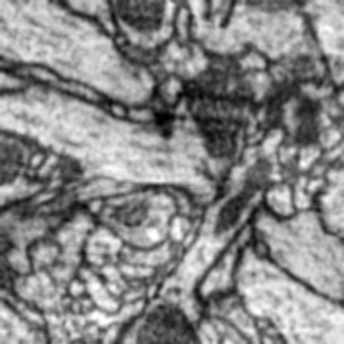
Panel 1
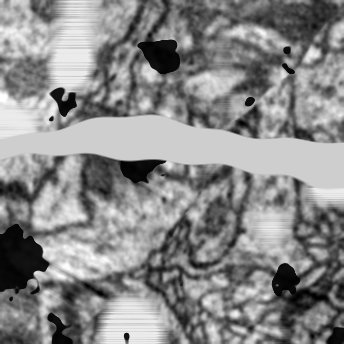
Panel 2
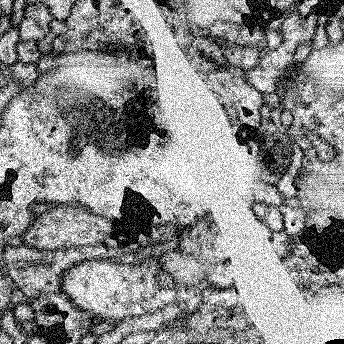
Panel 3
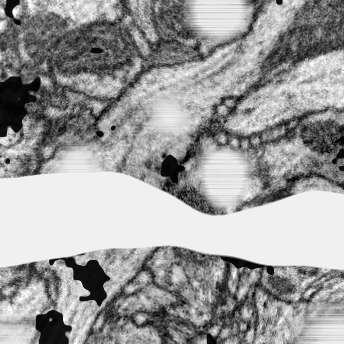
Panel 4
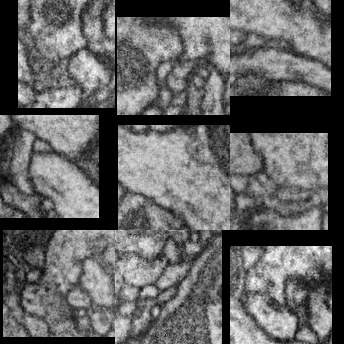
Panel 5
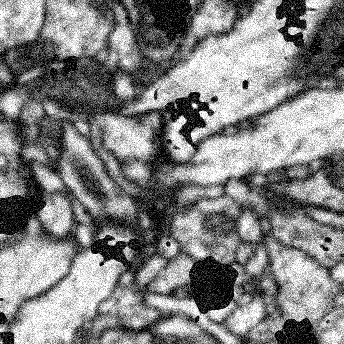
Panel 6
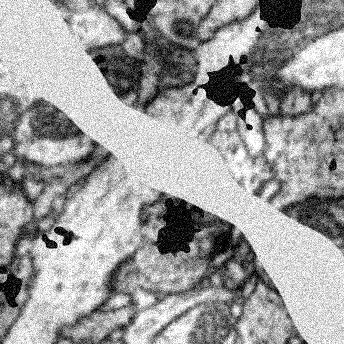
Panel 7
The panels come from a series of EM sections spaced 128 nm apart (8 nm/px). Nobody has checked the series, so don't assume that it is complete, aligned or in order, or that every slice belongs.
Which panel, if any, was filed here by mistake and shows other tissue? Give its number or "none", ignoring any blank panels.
3

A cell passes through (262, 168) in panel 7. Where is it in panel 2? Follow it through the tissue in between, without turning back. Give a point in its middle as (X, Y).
(210, 228)

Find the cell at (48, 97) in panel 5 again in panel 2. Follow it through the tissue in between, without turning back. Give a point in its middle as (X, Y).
(174, 108)

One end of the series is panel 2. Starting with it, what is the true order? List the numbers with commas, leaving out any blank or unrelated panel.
2, 5, 1, 6, 4, 7

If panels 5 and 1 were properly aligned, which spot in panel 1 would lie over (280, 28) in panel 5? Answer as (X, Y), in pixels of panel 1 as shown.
(44, 44)

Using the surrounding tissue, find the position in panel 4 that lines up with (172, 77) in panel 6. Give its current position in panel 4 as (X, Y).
(201, 61)

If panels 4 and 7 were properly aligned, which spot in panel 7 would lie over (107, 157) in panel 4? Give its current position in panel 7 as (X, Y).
(76, 247)

